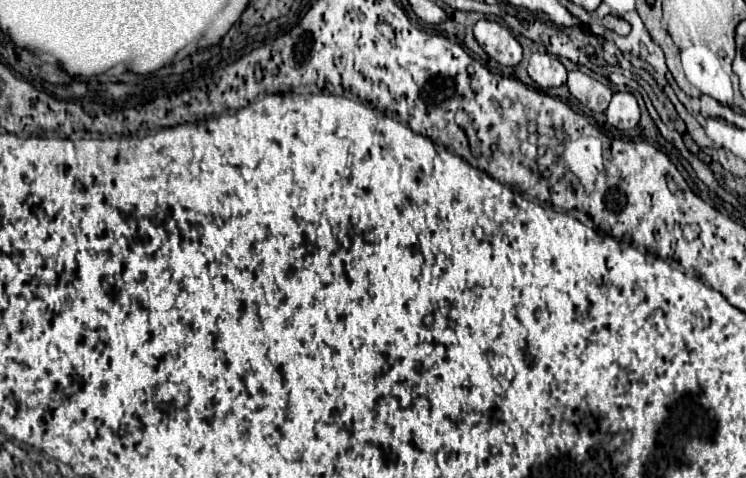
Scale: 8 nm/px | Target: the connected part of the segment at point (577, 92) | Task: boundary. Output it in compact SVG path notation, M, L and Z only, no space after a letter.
M570 71L568 73L568 81L566 81L570 93L584 103L586 107L590 107L596 113L604 113L610 99L612 99L612 91L610 87L602 85L600 81L592 79L590 75L582 73L582 71Z

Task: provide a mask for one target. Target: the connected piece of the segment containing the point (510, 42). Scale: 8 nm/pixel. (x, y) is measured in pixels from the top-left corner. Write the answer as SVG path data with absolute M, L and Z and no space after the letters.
M488 19L476 21L474 37L480 47L500 65L518 65L522 61L522 45L500 23Z

